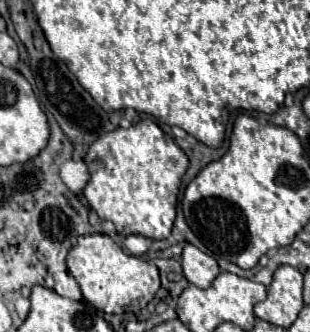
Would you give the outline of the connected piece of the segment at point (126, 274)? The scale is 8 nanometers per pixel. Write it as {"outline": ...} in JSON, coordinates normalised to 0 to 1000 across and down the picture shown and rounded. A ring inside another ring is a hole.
{"outline":[[[332,702],[255,714],[248,738],[216,768],[216,816],[255,852],[268,901],[339,943],[442,943],[500,895],[519,864],[513,810],[494,786],[397,756],[390,738]]]}

